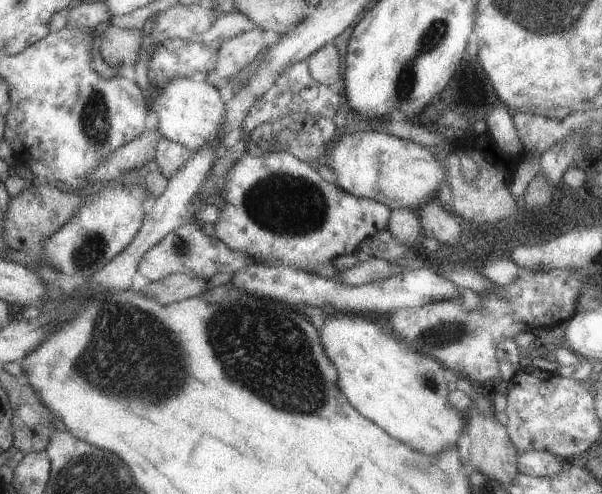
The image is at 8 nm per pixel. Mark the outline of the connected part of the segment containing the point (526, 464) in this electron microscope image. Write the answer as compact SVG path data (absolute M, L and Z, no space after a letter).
M516 451L515 465L520 474L531 477L551 477L561 469L555 456L546 451Z

